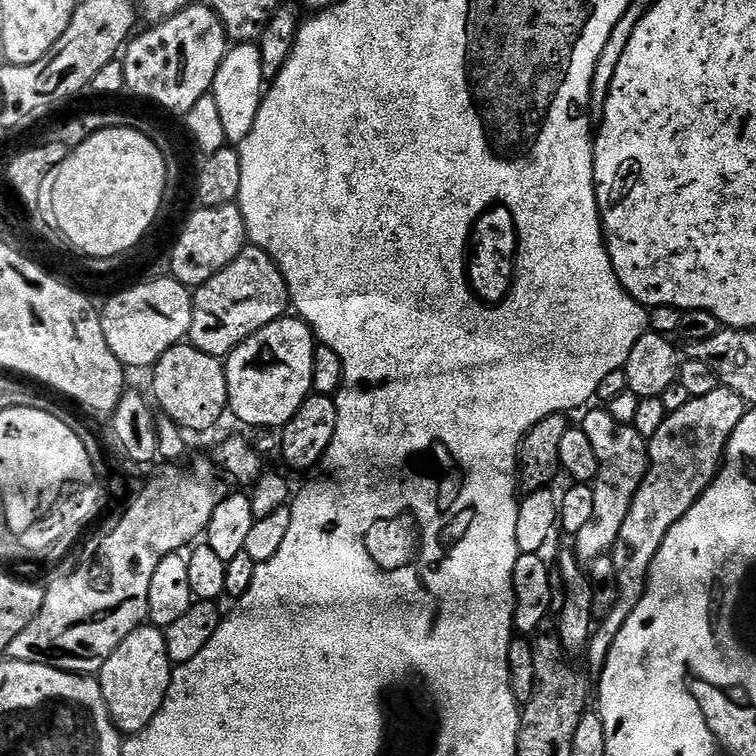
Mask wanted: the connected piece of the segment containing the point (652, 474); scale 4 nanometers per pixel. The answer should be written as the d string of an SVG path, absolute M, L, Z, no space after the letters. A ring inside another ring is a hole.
M719 386L710 394L694 396L686 406L682 406L682 410L669 412L658 434L648 440L648 469L638 494L634 494L630 514L626 514L626 522L618 533L618 542L614 542L610 553L618 574L618 594L614 606L595 625L588 640L589 673L598 674L606 666L610 646L614 646L614 638L618 638L622 626L626 626L626 618L634 614L634 606L638 606L642 598L652 563L662 542L666 542L666 534L670 534L686 510L690 510L690 506L694 506L694 502L698 502L700 495L712 484L720 471L728 439L734 434L738 422L742 422L745 411L746 401L741 396L734 394L734 390Z

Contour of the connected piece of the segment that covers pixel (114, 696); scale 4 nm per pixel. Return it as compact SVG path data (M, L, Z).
M155 626L136 628L107 656L98 669L102 698L112 716L112 724L121 734L142 731L158 714L172 685L173 663L166 650L164 632Z

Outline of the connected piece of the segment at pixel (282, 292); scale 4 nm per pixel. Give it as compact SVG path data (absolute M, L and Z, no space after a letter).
M245 246L210 282L195 289L192 297L192 325L187 339L198 350L211 356L227 358L250 334L270 326L289 311L288 287L280 268L255 246Z

